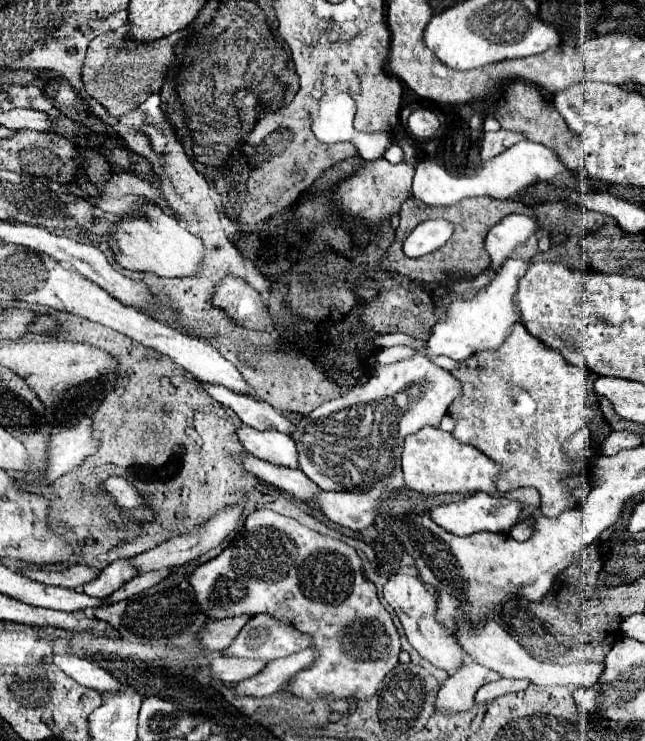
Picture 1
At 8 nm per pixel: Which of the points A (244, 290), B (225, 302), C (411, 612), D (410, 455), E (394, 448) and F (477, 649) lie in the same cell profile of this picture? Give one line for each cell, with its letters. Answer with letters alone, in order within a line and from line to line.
A B
C
D
E
F

